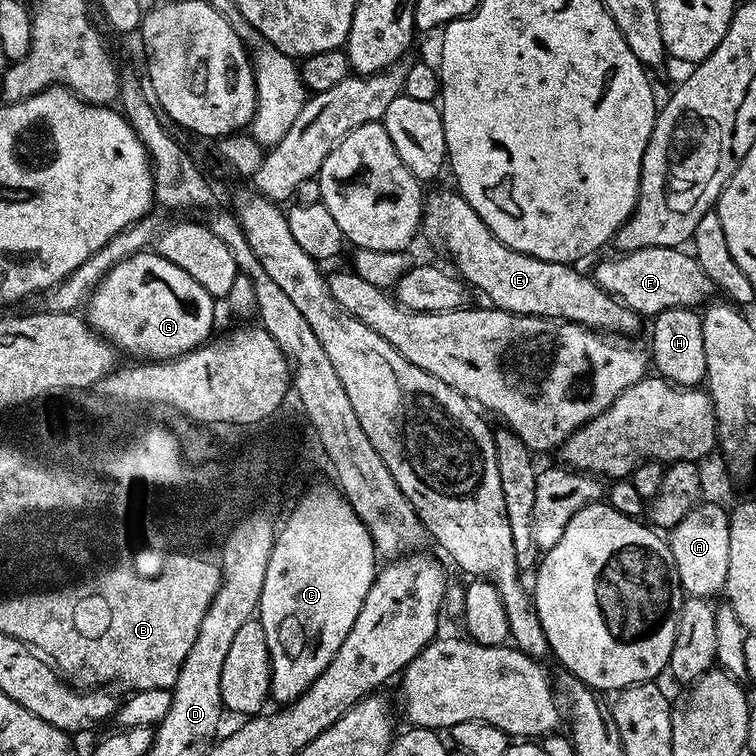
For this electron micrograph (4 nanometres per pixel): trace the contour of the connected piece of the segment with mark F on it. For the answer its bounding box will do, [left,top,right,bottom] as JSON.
[590,248,713,317]

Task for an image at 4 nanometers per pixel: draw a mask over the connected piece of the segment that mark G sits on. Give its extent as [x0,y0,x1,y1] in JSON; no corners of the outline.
[86,250,216,362]

